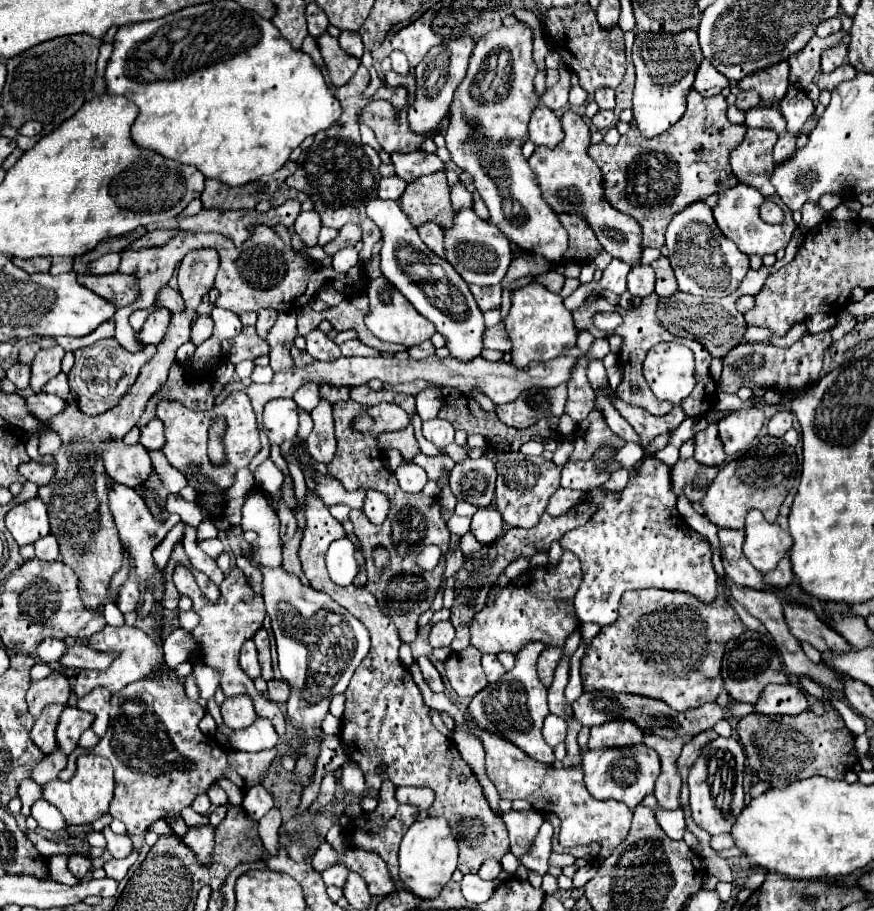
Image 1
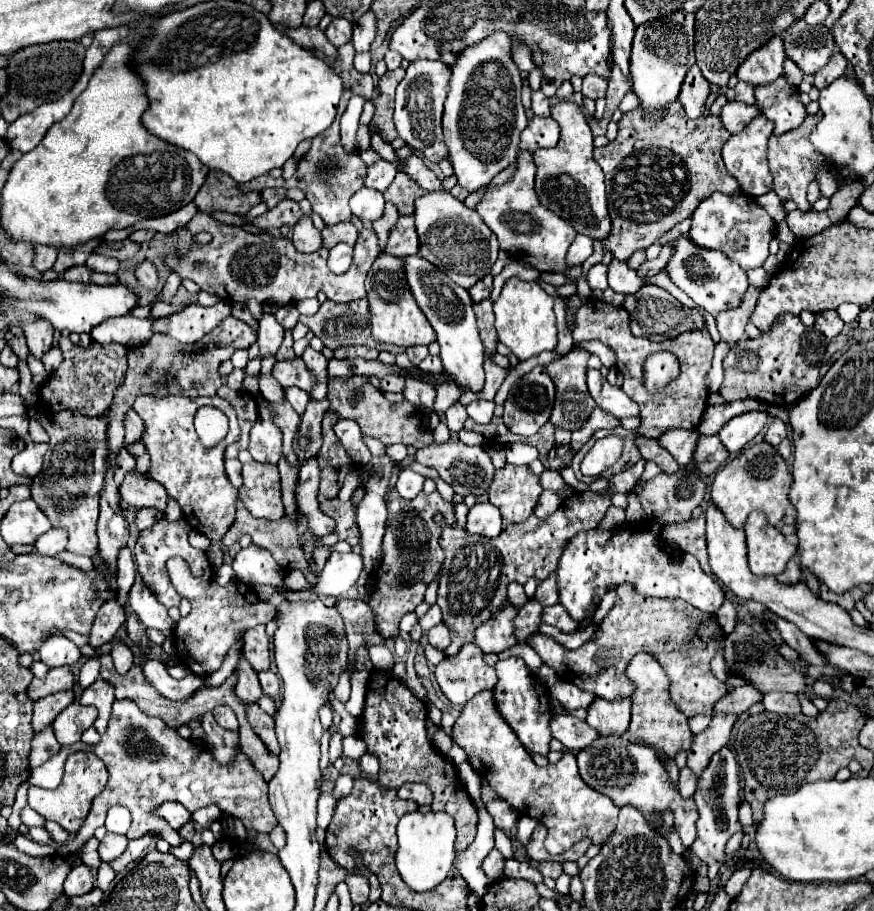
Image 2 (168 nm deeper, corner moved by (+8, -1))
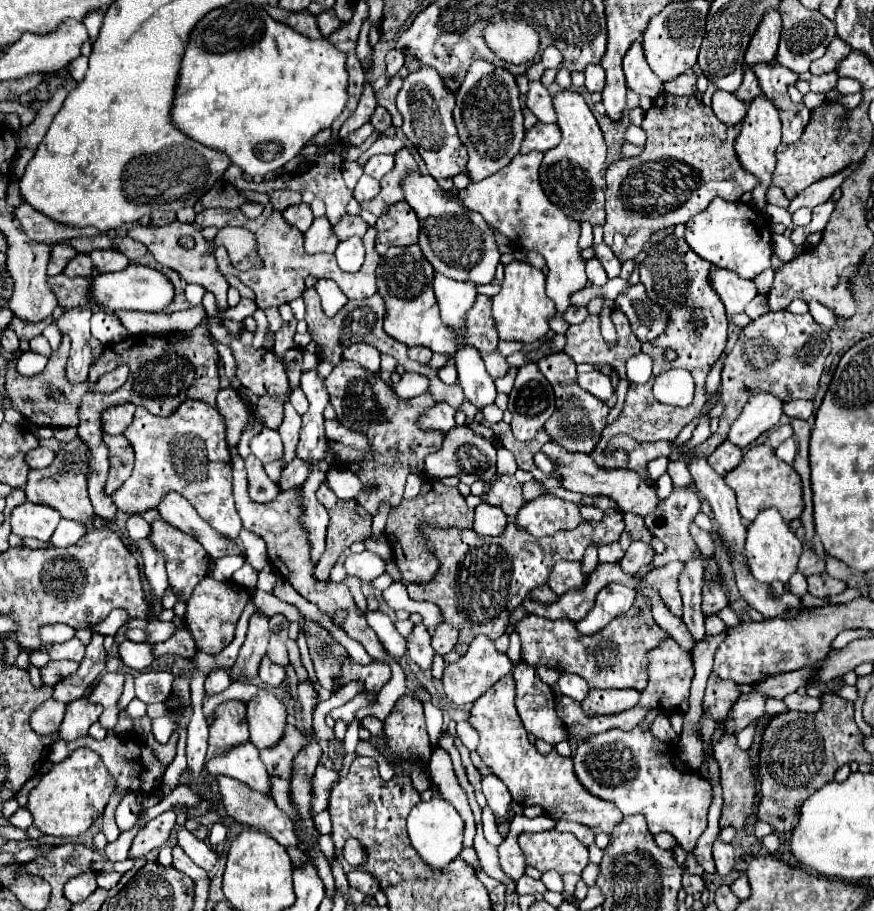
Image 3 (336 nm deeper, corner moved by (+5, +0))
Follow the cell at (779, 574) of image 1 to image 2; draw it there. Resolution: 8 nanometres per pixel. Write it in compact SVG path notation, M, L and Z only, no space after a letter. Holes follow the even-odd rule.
M796 556L790 558L788 564L786 564L786 568L784 568L784 572L776 576L776 580L778 580L778 582L784 582L784 584L792 584L792 582L796 582L796 580L800 580L800 578L802 578L802 570L800 570L800 566L798 566Z

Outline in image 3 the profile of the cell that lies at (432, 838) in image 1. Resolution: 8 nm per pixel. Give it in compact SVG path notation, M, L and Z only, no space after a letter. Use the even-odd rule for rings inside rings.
M445 799L419 801L407 817L407 831L409 831L411 845L423 857L423 861L427 861L427 865L431 865L433 869L441 869L443 865L449 865L461 853L463 827L465 827L465 823L463 823L461 815Z

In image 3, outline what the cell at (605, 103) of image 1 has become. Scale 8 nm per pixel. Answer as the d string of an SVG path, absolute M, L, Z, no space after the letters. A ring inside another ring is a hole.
M587 65L583 73L585 73L585 87L587 87L589 93L603 91L605 77L603 77L603 67L601 65Z

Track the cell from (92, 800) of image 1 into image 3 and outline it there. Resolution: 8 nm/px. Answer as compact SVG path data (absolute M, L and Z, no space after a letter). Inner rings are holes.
M75 749L65 761L55 763L53 769L41 777L39 785L29 793L27 809L33 815L33 825L51 837L77 837L85 833L91 823L103 815L103 809L115 789L115 779L91 749Z

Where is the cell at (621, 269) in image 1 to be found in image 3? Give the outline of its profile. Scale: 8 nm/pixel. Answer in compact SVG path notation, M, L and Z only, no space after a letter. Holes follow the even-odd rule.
M597 259L587 261L587 277L593 285L605 285L607 283L607 273L605 273L603 265L599 265Z

